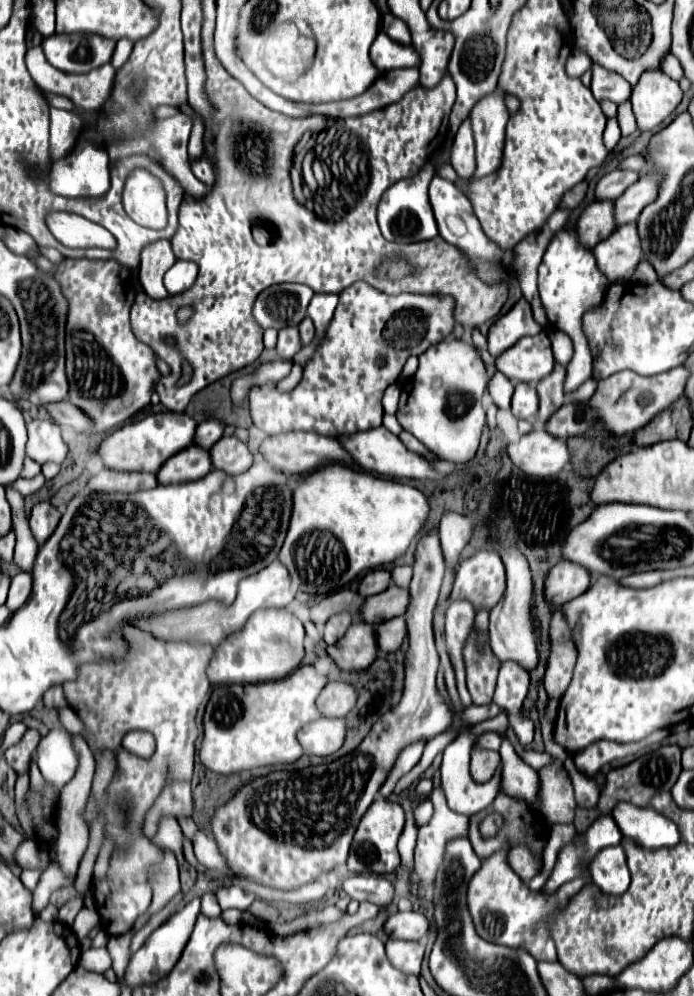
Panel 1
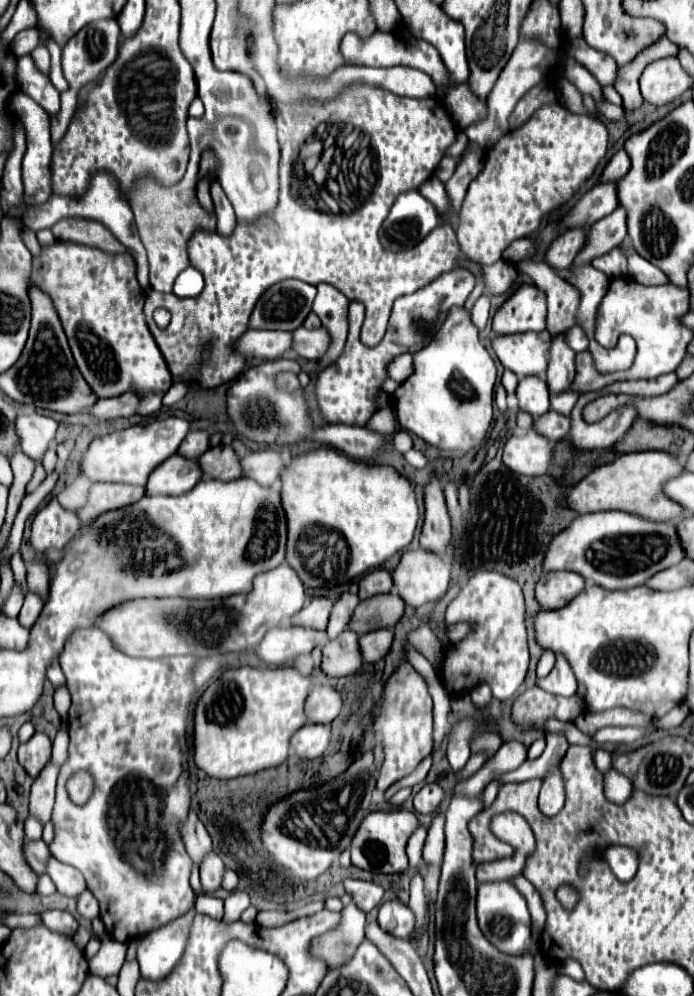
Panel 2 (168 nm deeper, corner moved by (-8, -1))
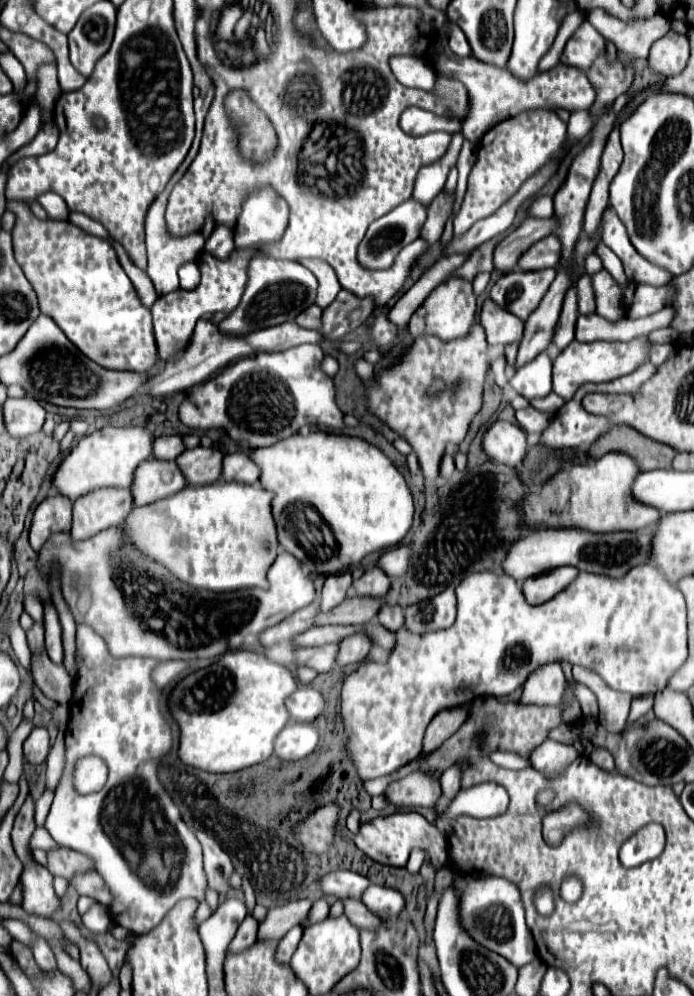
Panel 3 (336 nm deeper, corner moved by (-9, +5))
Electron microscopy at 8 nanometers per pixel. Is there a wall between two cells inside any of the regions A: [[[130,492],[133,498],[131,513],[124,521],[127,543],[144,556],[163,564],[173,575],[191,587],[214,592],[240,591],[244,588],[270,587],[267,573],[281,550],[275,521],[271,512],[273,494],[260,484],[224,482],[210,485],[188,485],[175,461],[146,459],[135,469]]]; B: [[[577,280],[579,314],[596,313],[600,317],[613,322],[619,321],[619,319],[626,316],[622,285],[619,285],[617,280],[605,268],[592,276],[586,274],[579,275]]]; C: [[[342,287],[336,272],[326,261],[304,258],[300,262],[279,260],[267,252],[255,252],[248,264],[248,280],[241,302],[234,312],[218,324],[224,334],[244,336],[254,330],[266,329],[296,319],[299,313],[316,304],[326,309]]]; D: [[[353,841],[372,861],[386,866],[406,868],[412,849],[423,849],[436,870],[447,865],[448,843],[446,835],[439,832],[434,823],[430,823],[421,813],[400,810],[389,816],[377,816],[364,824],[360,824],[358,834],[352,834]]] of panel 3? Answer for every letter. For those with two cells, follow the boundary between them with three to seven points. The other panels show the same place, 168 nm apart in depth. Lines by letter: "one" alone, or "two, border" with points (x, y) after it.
A: two, border (188, 485), (185, 485), (169, 496), (151, 501), (148, 504), (134, 506)
B: two, border (591, 276), (594, 294), (596, 312)
C: two, border (301, 261), (317, 280), (315, 303)
D: one

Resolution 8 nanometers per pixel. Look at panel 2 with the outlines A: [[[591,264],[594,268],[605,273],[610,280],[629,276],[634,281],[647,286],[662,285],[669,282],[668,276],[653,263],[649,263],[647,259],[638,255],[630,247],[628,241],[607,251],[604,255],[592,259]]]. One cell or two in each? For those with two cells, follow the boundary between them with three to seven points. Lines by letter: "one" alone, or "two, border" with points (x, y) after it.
A: two, border (620, 247), (625, 250), (627, 275)

